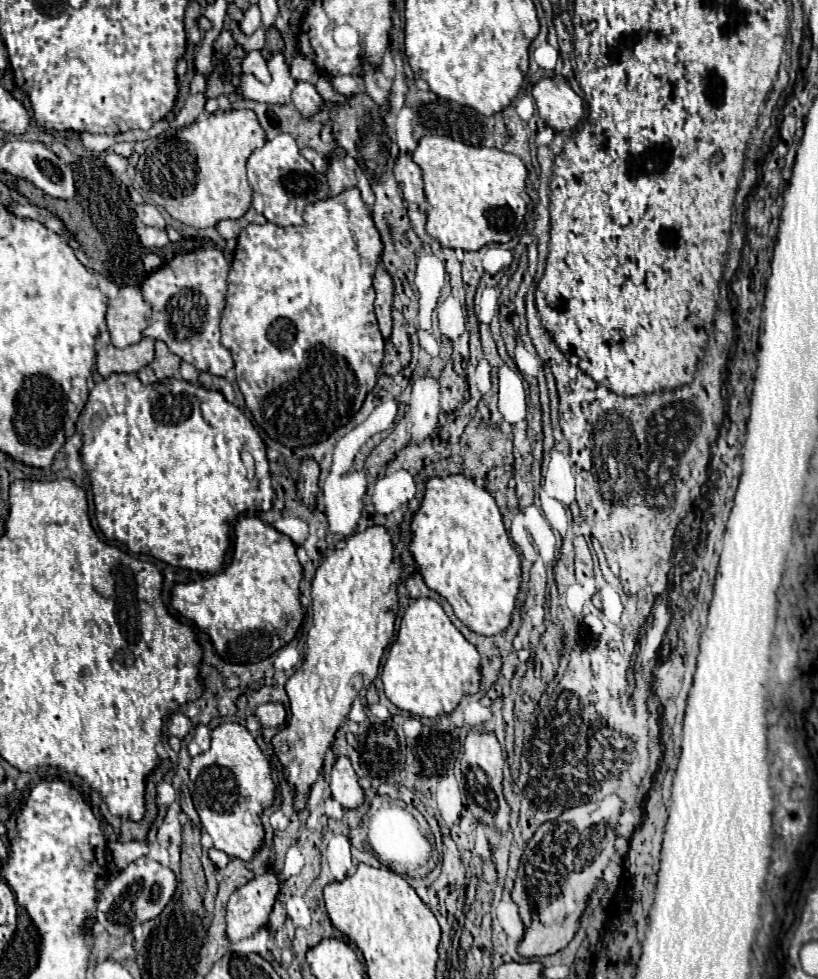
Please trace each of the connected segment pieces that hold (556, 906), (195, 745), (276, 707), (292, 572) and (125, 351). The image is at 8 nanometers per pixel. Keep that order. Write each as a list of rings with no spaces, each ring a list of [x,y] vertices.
[[[612,794],[598,802],[568,808],[556,820],[544,822],[530,838],[522,856],[524,876],[516,878],[512,890],[512,900],[518,904],[526,926],[520,944],[522,956],[554,954],[574,938],[588,898],[596,890],[610,856],[616,852],[616,824],[622,804],[620,796]]]
[[[198,726],[194,732],[194,738],[188,744],[188,752],[190,752],[190,756],[196,756],[196,754],[206,752],[208,748],[210,748],[210,728]]]
[[[262,704],[258,706],[256,716],[266,728],[278,728],[286,722],[286,710],[282,704]]]
[[[256,516],[240,518],[234,532],[236,544],[230,566],[200,582],[174,586],[172,606],[210,636],[224,660],[248,664],[272,656],[300,628],[304,618],[298,590],[302,564],[296,558],[296,544]]]
[[[142,338],[140,344],[128,348],[114,348],[112,344],[98,348],[96,368],[106,378],[114,372],[140,372],[154,360],[154,340]]]

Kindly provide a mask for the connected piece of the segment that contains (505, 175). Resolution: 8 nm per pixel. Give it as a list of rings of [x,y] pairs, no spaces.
[[[424,136],[412,154],[424,172],[428,200],[426,232],[444,248],[480,250],[490,242],[504,244],[524,222],[530,196],[526,194],[528,170],[524,162],[498,148],[474,148],[448,136]]]

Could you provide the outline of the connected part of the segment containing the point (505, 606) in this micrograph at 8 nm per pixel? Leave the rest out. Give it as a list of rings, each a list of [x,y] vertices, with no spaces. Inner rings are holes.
[[[458,474],[446,478],[430,478],[426,482],[426,494],[422,506],[412,520],[410,552],[414,554],[414,560],[428,588],[444,596],[452,604],[454,614],[472,632],[494,636],[510,626],[512,612],[516,606],[516,596],[520,592],[520,582],[522,582],[520,558],[502,524],[502,514],[494,498],[484,488],[478,488],[474,480]]]

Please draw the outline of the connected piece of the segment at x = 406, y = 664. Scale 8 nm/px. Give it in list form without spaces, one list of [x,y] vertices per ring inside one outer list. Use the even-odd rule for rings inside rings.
[[[432,598],[412,600],[408,610],[402,616],[398,636],[388,650],[386,664],[382,668],[382,684],[388,700],[398,708],[424,718],[438,718],[442,714],[452,712],[464,694],[476,694],[480,688],[480,654],[478,650],[460,634],[460,630],[450,622],[442,606]]]

